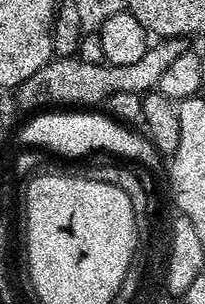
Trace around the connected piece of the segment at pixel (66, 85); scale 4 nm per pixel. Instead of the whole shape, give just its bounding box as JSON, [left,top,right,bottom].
[16,39,186,109]

